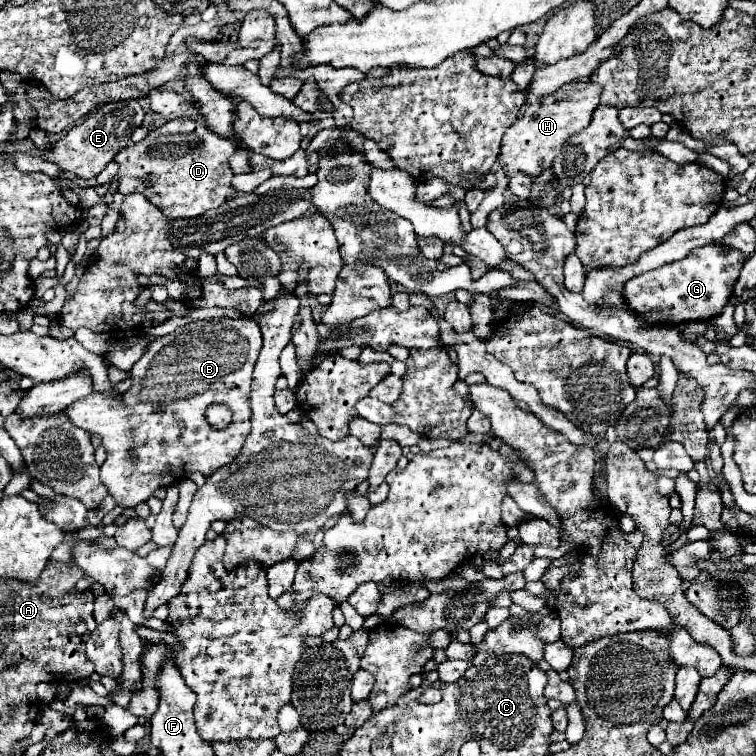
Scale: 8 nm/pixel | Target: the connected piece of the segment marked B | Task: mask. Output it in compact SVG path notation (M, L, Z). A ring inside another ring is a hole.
M222 317L191 322L178 327L176 333L160 337L156 339L156 343L151 343L144 357L132 367L132 387L124 393L122 401L104 397L100 393L90 393L90 397L84 397L82 401L76 401L68 409L64 409L74 425L102 437L102 445L106 447L108 457L100 467L100 477L102 483L108 487L108 493L118 501L118 505L136 507L138 503L148 501L150 495L160 487L174 485L194 471L210 477L216 469L236 459L251 432L249 394L255 363L262 345L259 325L253 319ZM212 403L224 403L232 407L232 423L222 431L216 431L206 423L204 411Z

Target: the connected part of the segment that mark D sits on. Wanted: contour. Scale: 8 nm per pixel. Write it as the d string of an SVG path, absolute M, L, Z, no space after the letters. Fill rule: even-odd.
M168 121L166 125L152 129L140 143L124 147L116 153L114 161L120 165L118 191L122 195L142 193L168 219L198 217L208 209L222 205L224 199L236 193L228 185L234 175L228 167L228 157L236 149L234 145L234 141L218 137L198 121ZM146 175L152 175L152 187L144 185Z

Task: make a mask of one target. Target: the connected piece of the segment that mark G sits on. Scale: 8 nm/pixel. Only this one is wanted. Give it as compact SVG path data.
M704 245L692 249L684 259L652 269L644 275L630 279L624 285L624 299L638 317L650 325L676 327L686 321L708 321L722 313L724 305L732 297L734 283L748 257L738 249L726 245Z

